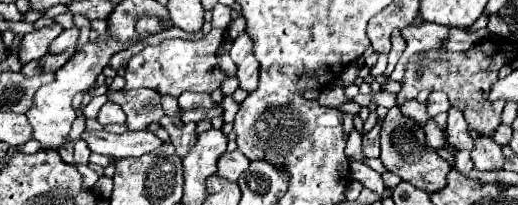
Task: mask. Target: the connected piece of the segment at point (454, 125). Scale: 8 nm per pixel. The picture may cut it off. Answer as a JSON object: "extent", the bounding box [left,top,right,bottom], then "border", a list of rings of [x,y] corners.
{"extent":[446,108,474,150],"border":[[[450,108],[446,128],[448,128],[448,144],[450,146],[454,146],[456,150],[472,150],[474,148],[474,138],[468,130],[468,122],[458,108]]]}

